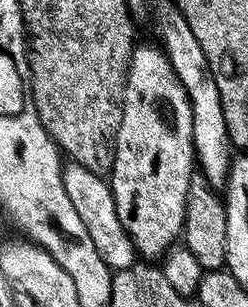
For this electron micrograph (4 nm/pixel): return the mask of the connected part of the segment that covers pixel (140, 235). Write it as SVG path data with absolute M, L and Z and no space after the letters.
M135 47L126 75L120 130L114 138L114 164L108 173L108 183L116 202L116 214L120 214L120 222L124 230L128 230L139 257L150 262L157 261L179 243L190 177L195 172L192 106L188 94L161 47Z

